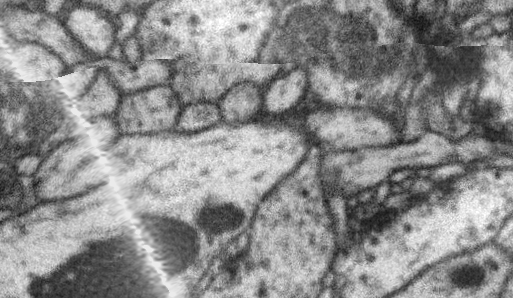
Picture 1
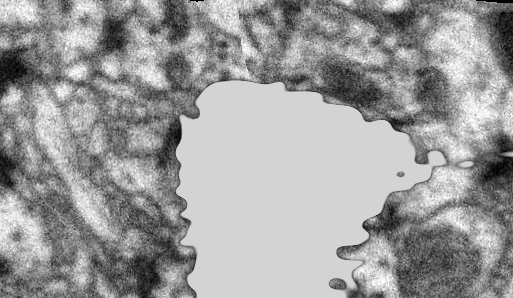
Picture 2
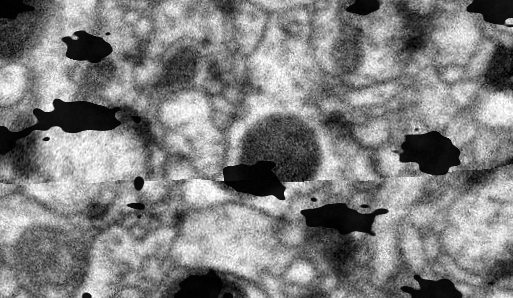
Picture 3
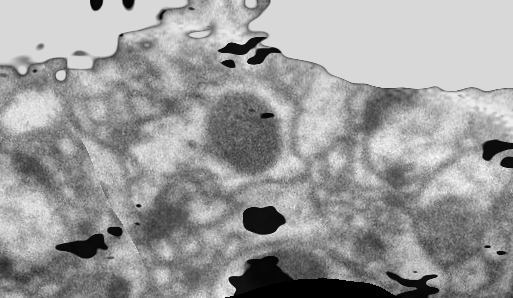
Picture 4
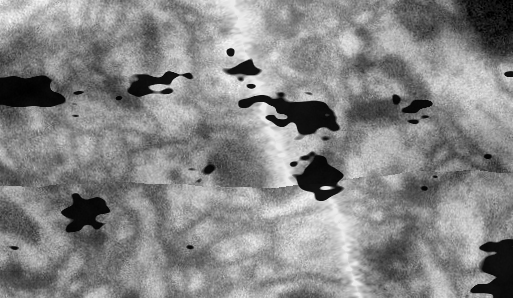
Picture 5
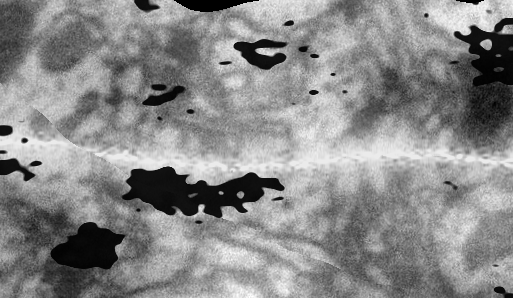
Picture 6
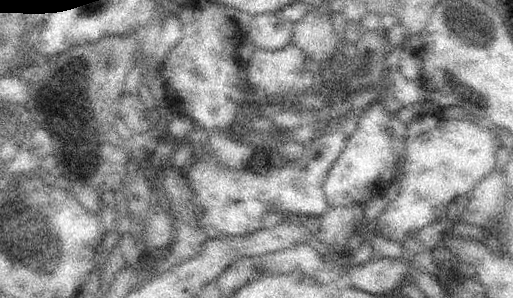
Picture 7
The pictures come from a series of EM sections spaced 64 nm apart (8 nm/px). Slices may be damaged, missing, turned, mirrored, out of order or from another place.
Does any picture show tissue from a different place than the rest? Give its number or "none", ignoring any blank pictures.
1

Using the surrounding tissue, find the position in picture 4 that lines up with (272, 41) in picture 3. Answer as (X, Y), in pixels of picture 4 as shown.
(222, 15)

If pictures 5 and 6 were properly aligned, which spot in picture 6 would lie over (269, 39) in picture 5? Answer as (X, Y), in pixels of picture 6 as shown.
(208, 73)

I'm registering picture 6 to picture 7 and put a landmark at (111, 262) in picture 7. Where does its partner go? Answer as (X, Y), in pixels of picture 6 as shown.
(420, 260)

